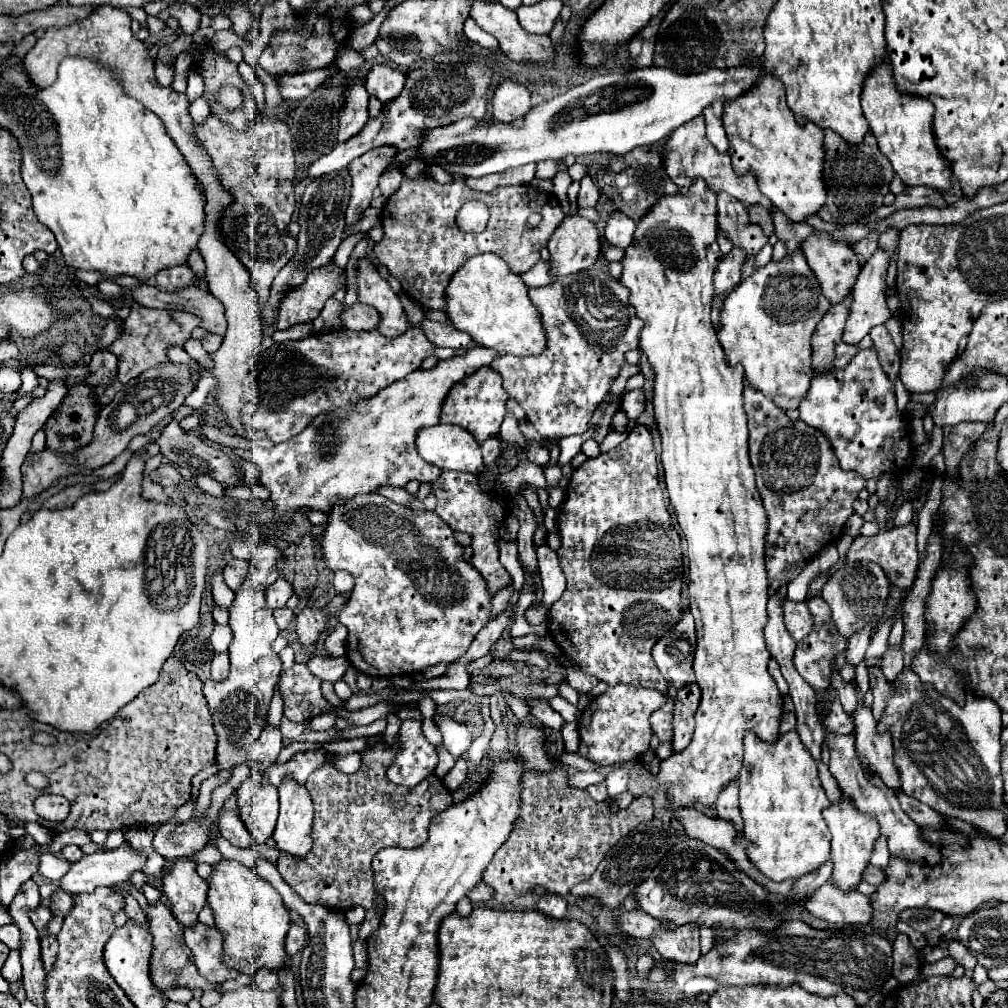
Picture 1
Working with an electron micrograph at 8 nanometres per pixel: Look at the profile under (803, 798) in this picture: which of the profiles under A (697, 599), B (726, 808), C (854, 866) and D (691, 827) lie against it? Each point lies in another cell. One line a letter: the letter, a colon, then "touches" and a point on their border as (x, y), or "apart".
A: touches (742, 747)
B: touches (739, 807)
C: touches (828, 829)
D: touches (757, 868)

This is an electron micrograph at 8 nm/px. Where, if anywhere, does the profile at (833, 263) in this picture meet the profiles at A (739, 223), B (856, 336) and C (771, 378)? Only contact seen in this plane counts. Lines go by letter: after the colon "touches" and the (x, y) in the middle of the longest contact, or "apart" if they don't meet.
A: apart
B: touches (854, 282)
C: touches (815, 278)

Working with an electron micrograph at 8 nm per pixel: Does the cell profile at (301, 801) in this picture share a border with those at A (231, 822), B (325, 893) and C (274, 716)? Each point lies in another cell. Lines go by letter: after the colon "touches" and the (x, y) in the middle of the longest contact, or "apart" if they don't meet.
A: apart
B: touches (310, 828)
C: apart

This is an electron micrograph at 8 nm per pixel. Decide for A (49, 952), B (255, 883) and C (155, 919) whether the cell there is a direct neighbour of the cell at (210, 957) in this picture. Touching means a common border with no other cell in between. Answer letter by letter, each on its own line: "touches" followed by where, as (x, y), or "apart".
A: apart
B: touches (223, 951)
C: touches (194, 960)

